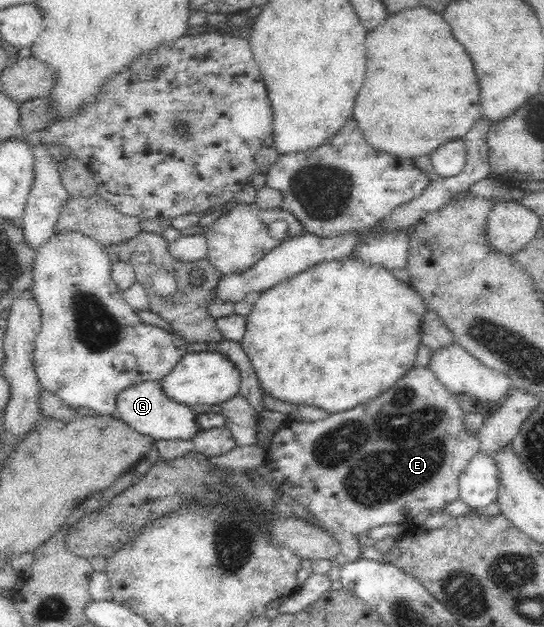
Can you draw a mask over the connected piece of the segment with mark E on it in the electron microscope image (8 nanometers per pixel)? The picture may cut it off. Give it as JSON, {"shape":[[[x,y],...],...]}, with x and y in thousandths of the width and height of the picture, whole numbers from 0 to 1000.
{"shape":[[[781,584],[757,585],[752,592],[737,600],[708,627],[697,633],[688,633],[671,644],[654,646],[656,652],[634,656],[634,659],[610,659],[601,668],[590,671],[542,671],[529,670],[509,684],[500,699],[500,710],[489,726],[489,743],[500,751],[507,777],[513,786],[524,786],[535,791],[546,802],[557,805],[575,833],[585,828],[585,834],[599,844],[607,853],[614,853],[625,866],[625,880],[618,885],[623,904],[634,898],[645,898],[653,892],[664,890],[664,868],[669,866],[669,852],[686,844],[706,837],[737,836],[744,828],[757,828],[770,823],[772,818],[785,817],[785,821],[814,815],[831,799],[844,794],[842,761],[847,758],[855,743],[869,730],[873,722],[882,719],[882,703],[873,692],[862,692],[855,686],[857,659],[842,644],[838,628],[829,627],[807,606],[800,596]]]}

